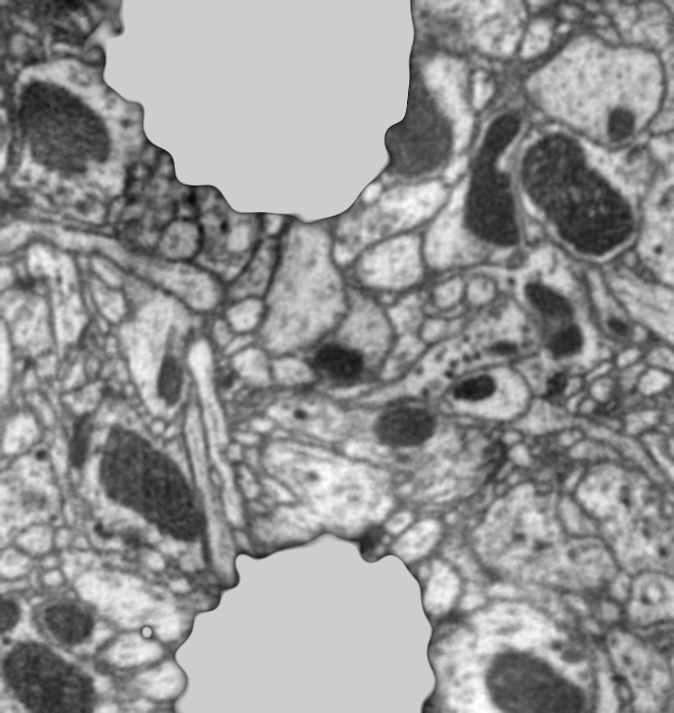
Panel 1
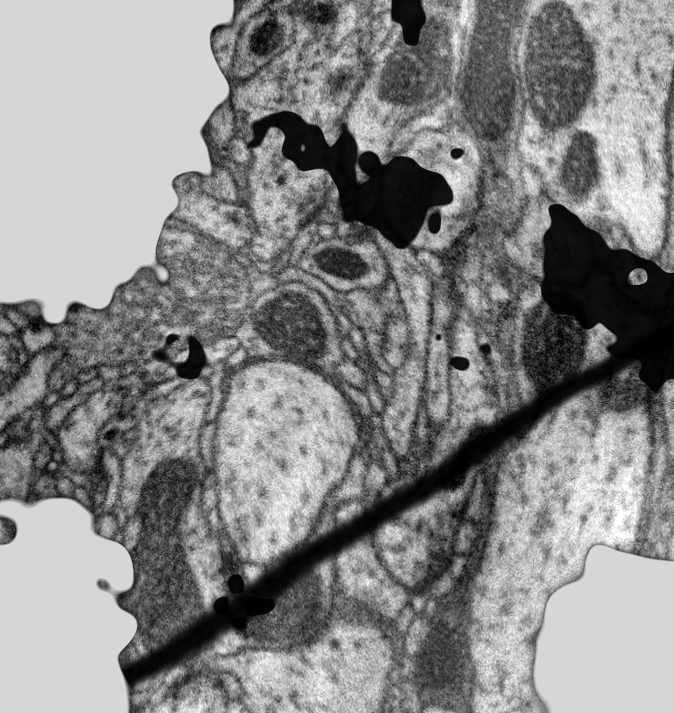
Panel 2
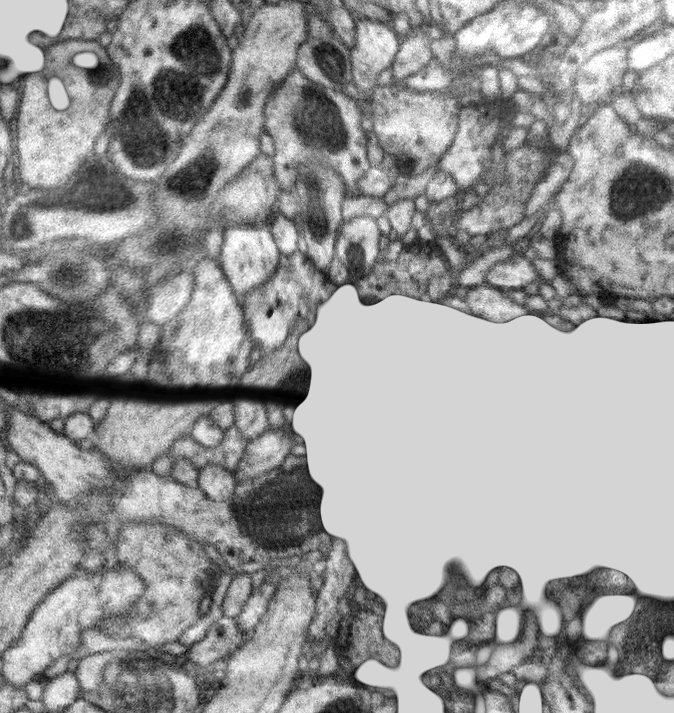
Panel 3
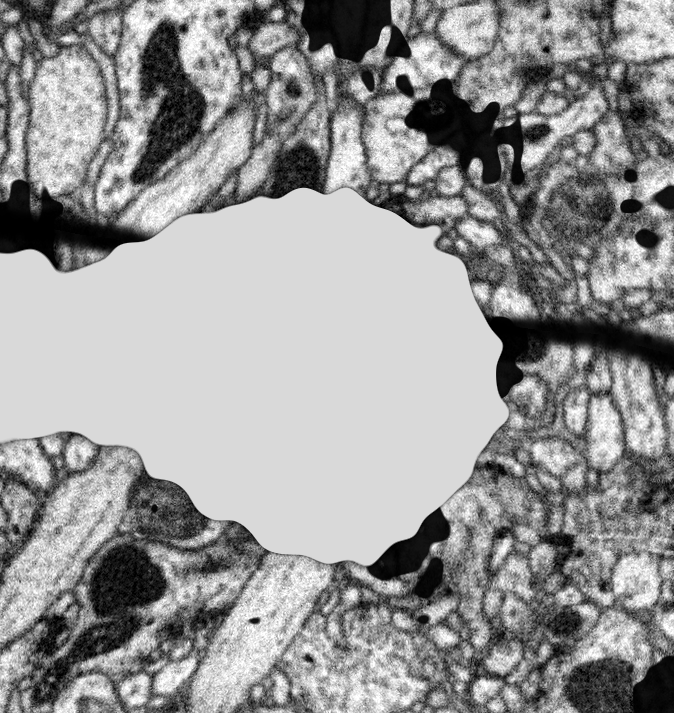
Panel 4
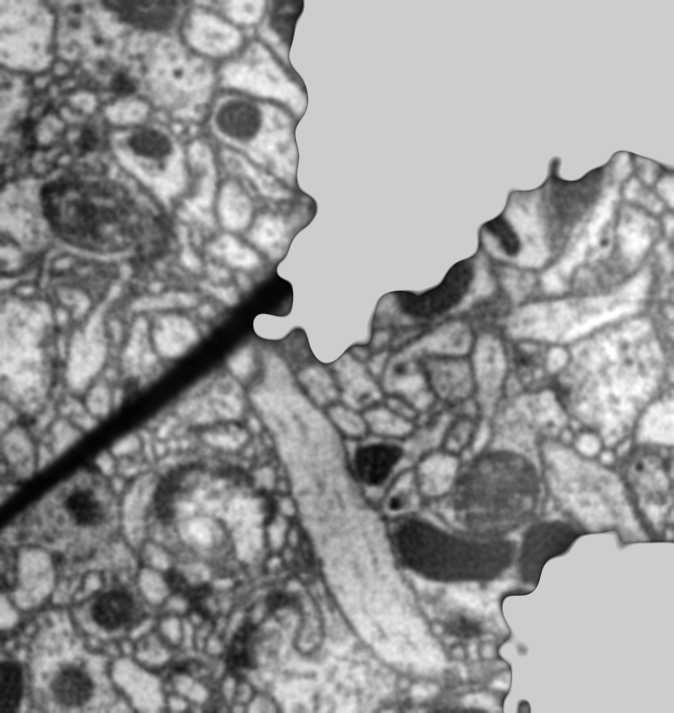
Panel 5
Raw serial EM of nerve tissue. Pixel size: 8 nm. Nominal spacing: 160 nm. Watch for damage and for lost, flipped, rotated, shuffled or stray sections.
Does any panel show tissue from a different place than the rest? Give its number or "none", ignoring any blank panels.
2

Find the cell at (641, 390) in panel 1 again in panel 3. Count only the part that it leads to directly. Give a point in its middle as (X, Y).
(374, 46)

